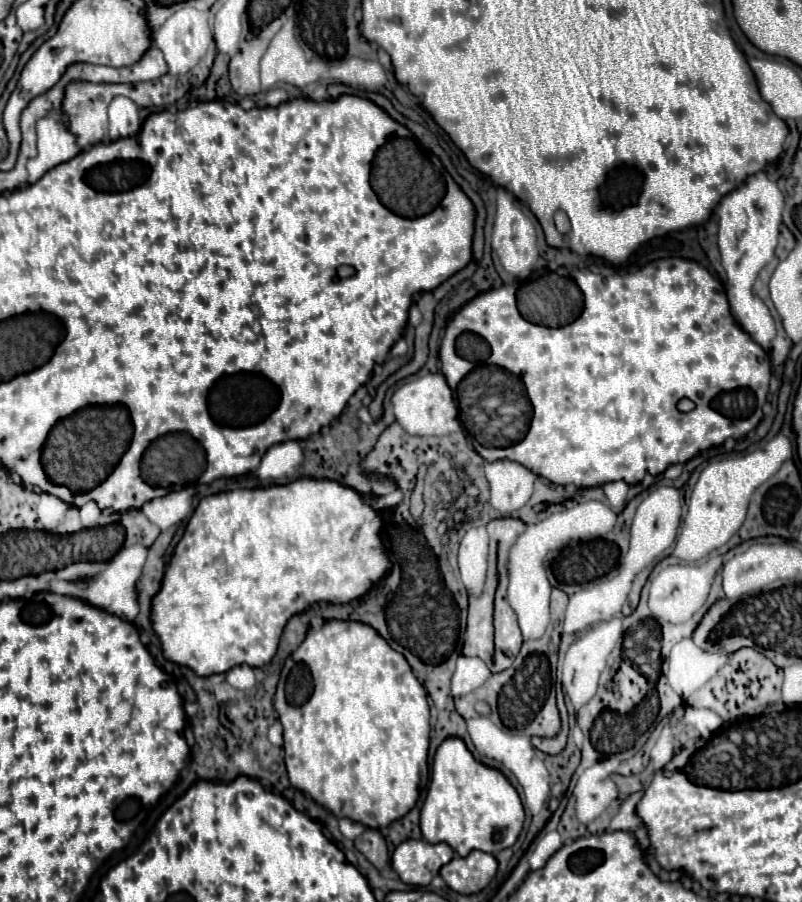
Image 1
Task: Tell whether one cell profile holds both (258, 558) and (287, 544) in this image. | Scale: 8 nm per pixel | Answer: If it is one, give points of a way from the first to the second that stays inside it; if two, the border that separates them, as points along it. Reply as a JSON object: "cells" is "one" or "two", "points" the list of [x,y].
{"cells":"one","points":[[277,541]]}

